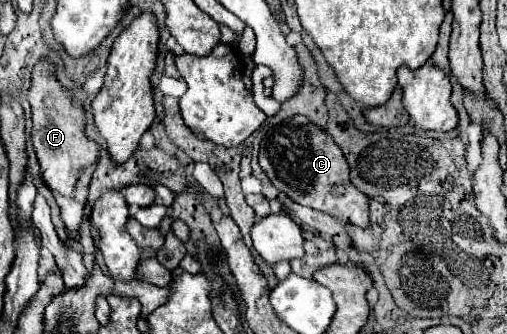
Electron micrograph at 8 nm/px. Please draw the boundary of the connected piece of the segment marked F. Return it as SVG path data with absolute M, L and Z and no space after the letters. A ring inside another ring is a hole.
M39 61L33 69L33 81L29 89L29 103L33 111L33 131L31 141L41 165L41 177L53 191L57 205L61 207L61 219L69 231L77 231L83 215L85 203L85 187L87 183L79 185L83 173L91 173L97 163L99 145L87 141L83 135L83 107L73 103L69 93L57 83L53 77L53 67L47 61Z

